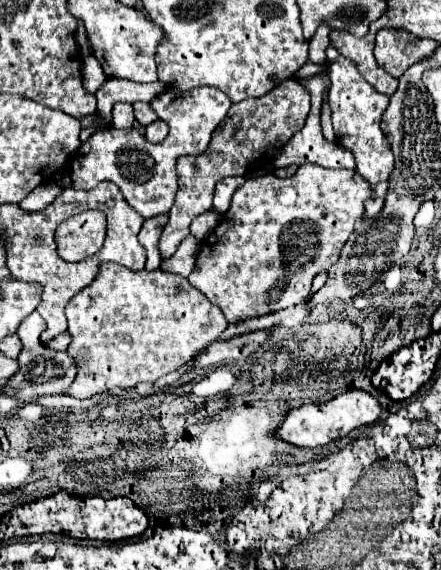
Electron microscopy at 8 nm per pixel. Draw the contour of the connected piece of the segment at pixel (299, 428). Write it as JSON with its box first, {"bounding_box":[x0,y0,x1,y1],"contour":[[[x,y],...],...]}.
{"bounding_box":[276,390,382,448],"contour":[[[348,390],[336,398],[332,398],[330,402],[324,404],[304,404],[300,408],[294,408],[286,414],[286,420],[282,422],[282,426],[276,430],[276,434],[294,444],[294,446],[302,446],[302,448],[314,448],[314,446],[324,446],[330,440],[342,438],[346,434],[350,434],[354,428],[364,426],[364,424],[374,424],[378,420],[382,412],[380,402],[368,394],[366,390]]]}

